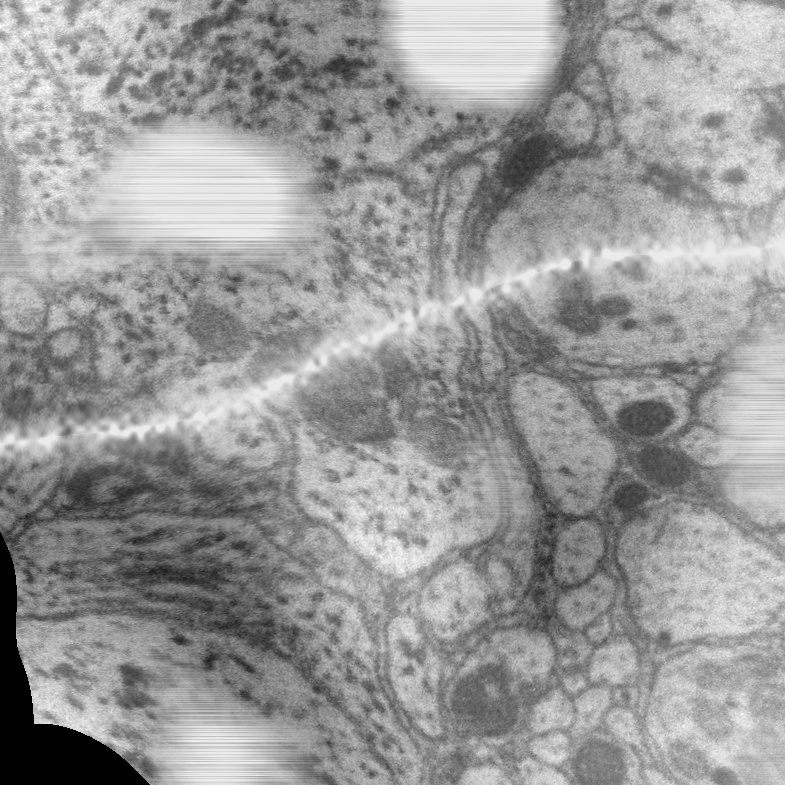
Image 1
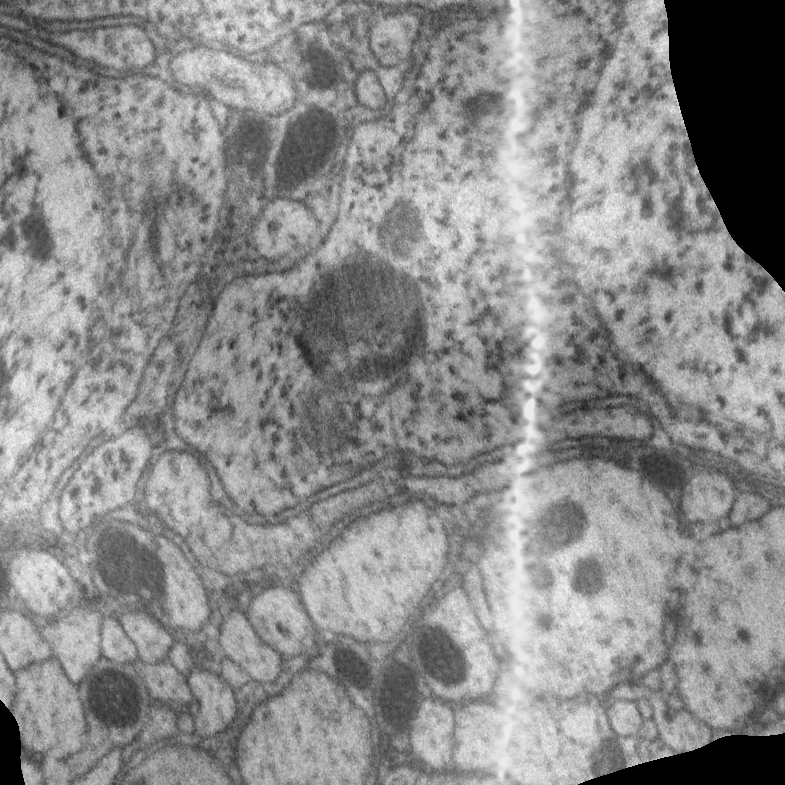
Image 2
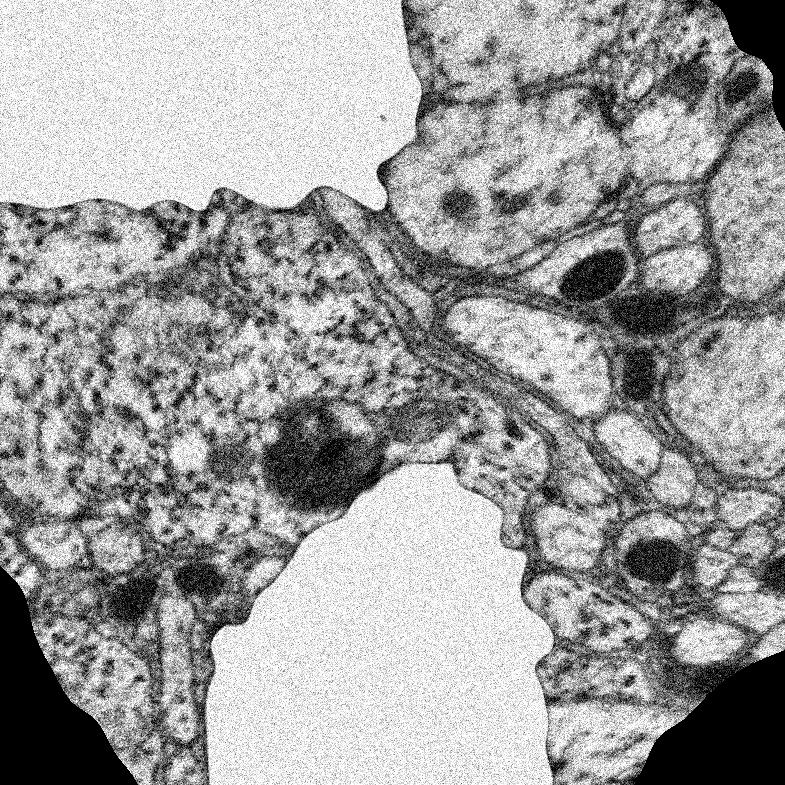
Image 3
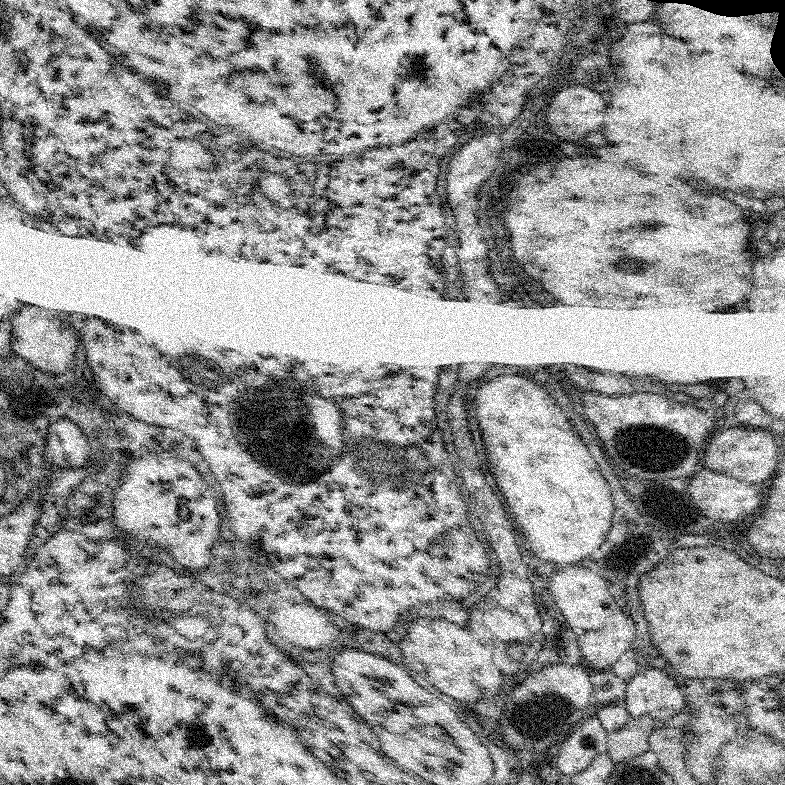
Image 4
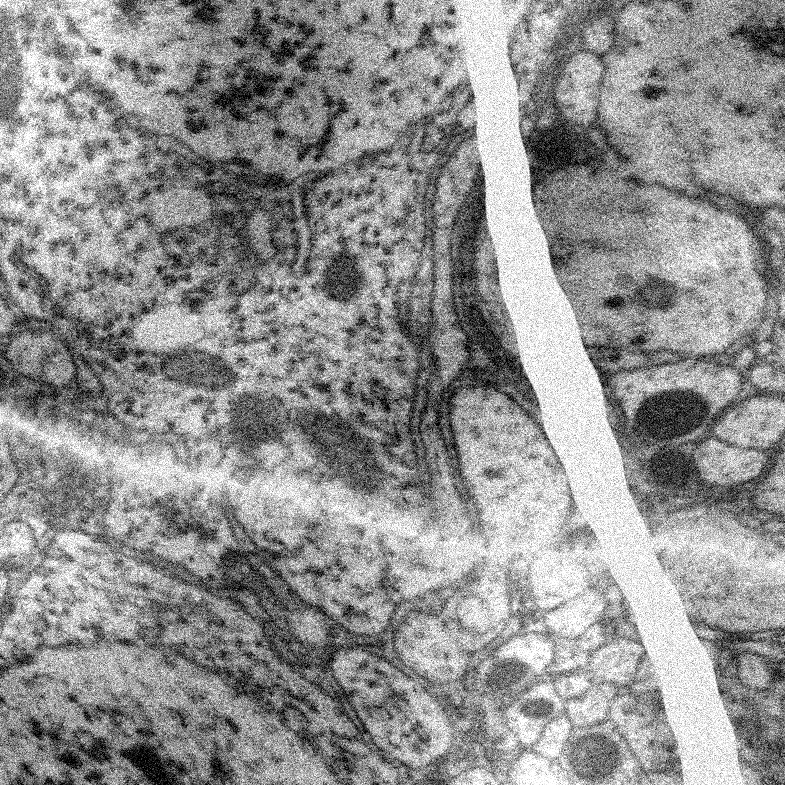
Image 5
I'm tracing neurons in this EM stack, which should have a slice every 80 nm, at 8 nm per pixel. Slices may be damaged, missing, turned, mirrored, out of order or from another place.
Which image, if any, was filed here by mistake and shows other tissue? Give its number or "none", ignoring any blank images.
none

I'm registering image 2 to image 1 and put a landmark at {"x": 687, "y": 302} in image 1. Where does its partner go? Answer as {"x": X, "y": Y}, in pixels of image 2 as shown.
{"x": 569, "y": 635}

